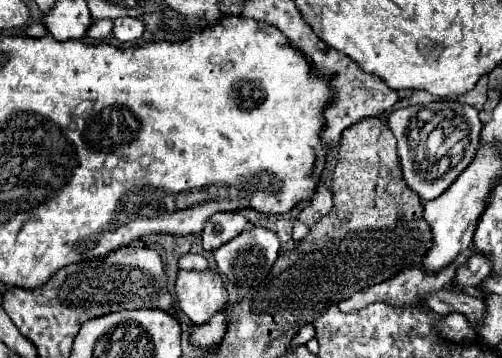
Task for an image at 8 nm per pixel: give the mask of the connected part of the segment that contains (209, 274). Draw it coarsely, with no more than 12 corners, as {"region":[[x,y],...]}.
{"region":[[180,271],[176,295],[196,325],[228,303],[216,271]]}

